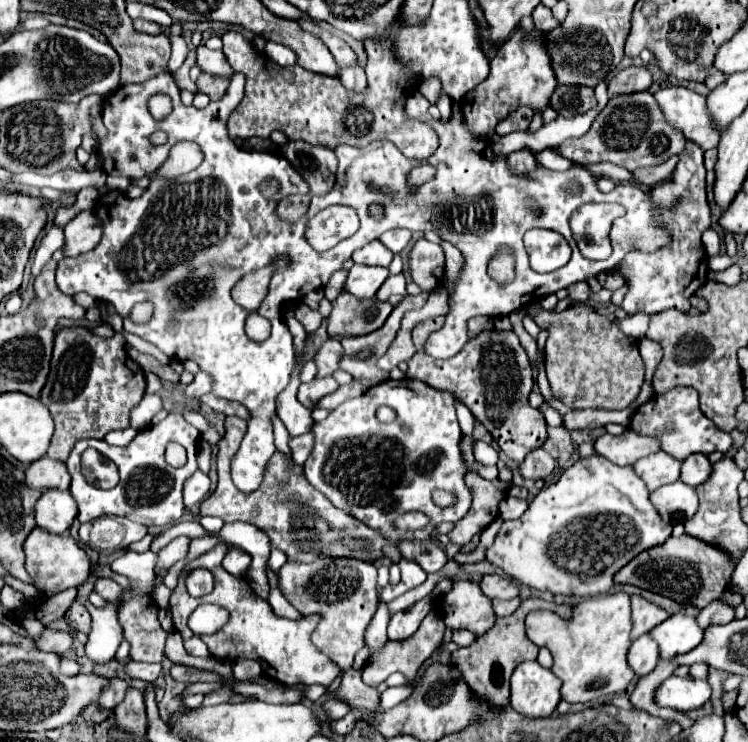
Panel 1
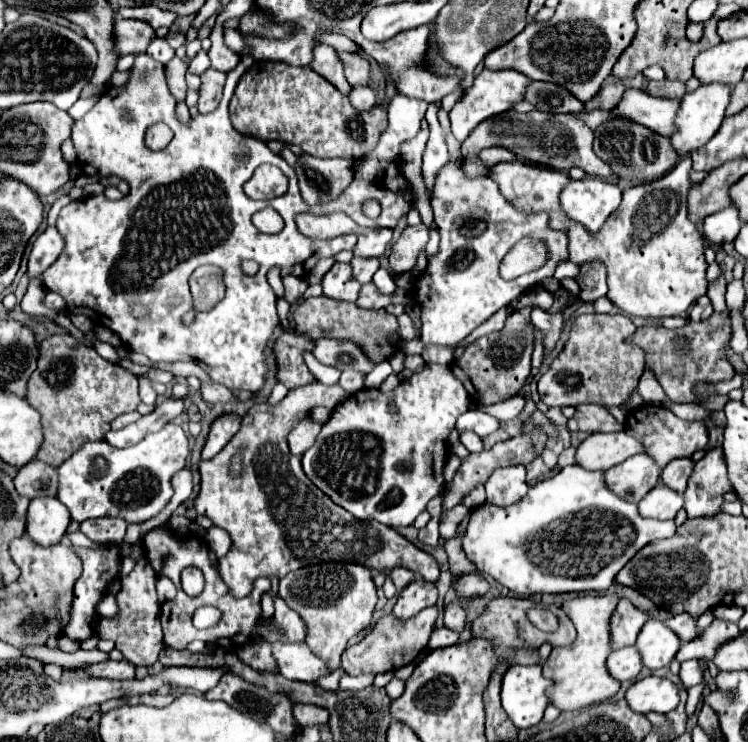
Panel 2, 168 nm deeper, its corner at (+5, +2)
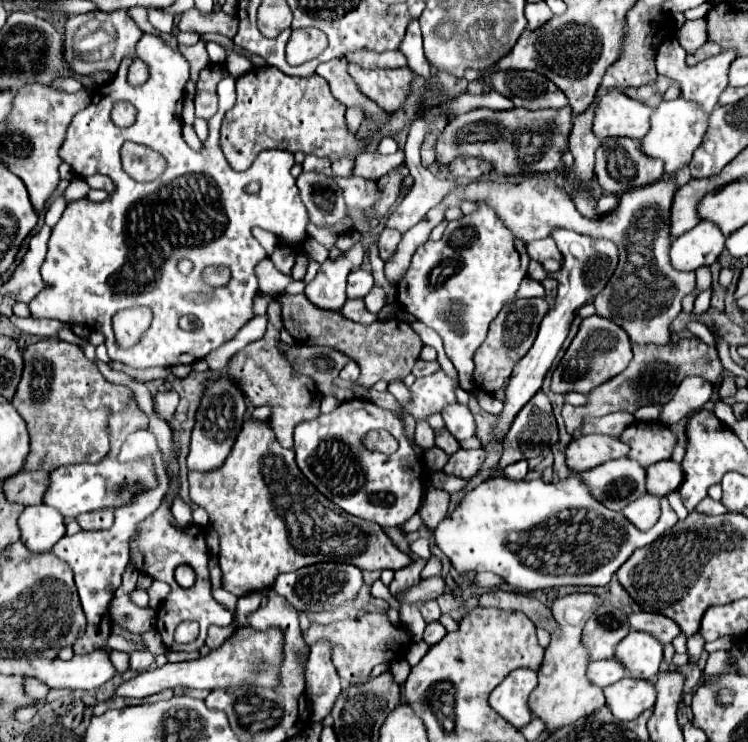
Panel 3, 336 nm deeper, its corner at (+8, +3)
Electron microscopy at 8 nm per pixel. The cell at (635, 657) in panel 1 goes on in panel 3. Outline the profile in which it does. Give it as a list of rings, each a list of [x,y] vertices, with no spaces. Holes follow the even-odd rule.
[[[615,659],[595,661],[595,663],[589,663],[587,667],[587,679],[597,687],[607,687],[623,677],[625,677],[625,669]]]

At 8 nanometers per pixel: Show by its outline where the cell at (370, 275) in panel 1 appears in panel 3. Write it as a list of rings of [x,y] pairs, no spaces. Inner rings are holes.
[[[359,241],[339,259],[327,259],[325,263],[321,263],[317,277],[305,287],[305,297],[319,309],[337,311],[347,301],[347,277],[351,269],[361,267],[365,253],[367,249]]]

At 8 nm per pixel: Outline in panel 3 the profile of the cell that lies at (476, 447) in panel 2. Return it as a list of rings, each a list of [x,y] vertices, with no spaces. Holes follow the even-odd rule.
[[[451,403],[451,405],[443,407],[441,417],[445,421],[445,427],[451,431],[451,435],[457,441],[473,437],[473,433],[475,433],[475,421],[473,421],[473,415],[471,415],[471,411],[469,411],[467,405]]]

